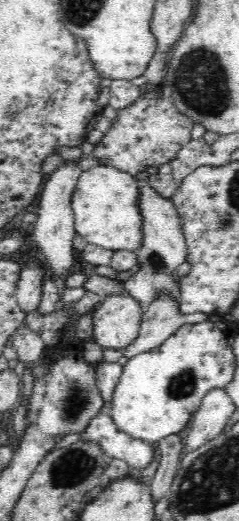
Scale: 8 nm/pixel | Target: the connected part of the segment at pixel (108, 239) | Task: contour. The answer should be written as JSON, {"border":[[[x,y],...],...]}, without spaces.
{"border":[[[97,163],[82,170],[78,177],[77,186],[70,194],[74,232],[85,242],[112,251],[137,250],[141,244],[140,216],[136,205],[139,187],[137,176]]]}

